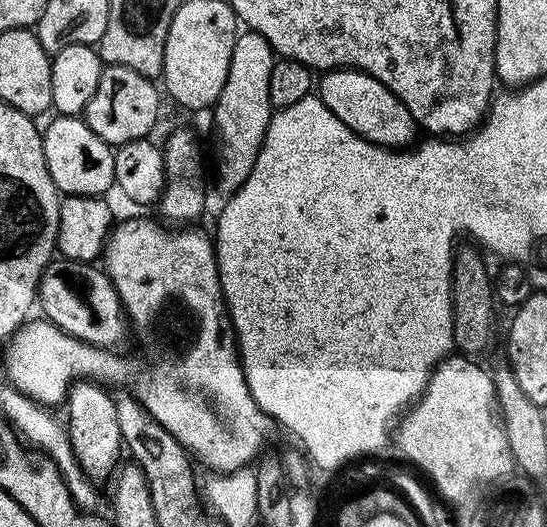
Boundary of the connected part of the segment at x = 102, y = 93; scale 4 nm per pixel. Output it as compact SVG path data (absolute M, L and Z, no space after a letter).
M106 65L96 87L96 95L88 99L84 120L88 128L104 143L117 147L151 136L158 121L158 89L151 78L132 71L132 67Z

